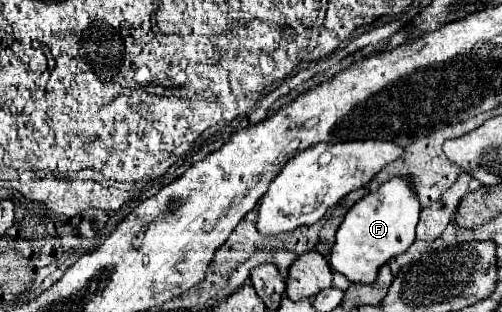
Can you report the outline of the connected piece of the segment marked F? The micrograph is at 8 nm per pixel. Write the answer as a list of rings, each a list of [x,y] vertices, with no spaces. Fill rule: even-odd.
[[[402,176],[384,182],[376,192],[360,198],[344,216],[330,252],[330,266],[344,274],[350,282],[372,284],[376,280],[378,268],[390,258],[402,254],[414,242],[418,218],[420,200],[416,196],[416,188],[412,188],[412,178]]]

